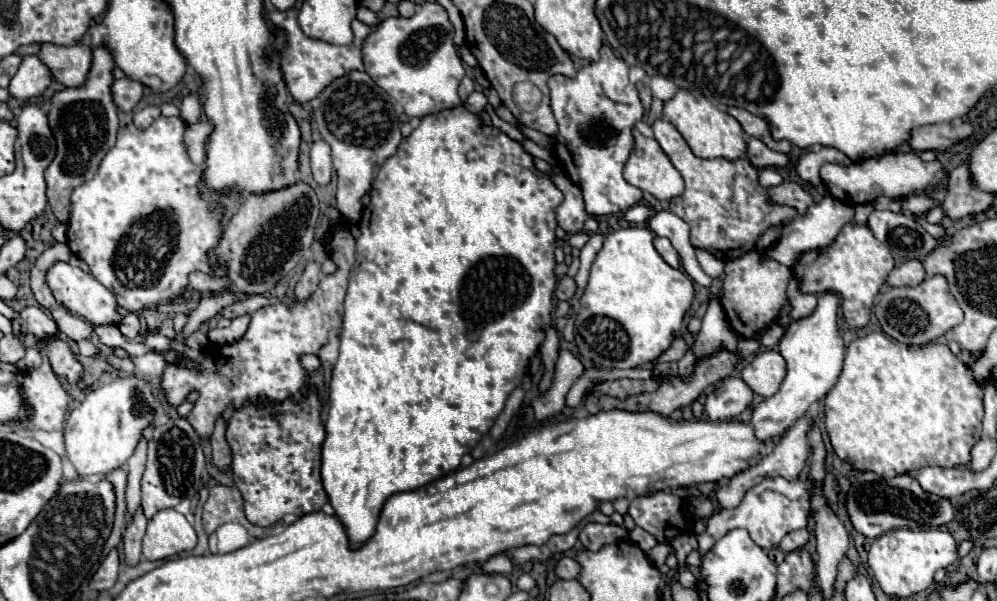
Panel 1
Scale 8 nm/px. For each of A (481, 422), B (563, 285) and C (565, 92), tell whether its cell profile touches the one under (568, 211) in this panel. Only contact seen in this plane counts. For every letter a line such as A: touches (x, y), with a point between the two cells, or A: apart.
A: touches (561, 194)
B: apart
C: touches (580, 192)

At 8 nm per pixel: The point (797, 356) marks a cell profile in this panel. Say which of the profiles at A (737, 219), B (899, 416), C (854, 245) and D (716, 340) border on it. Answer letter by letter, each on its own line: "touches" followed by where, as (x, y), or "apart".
A: apart
B: touches (840, 372)
C: touches (836, 295)
D: apart

